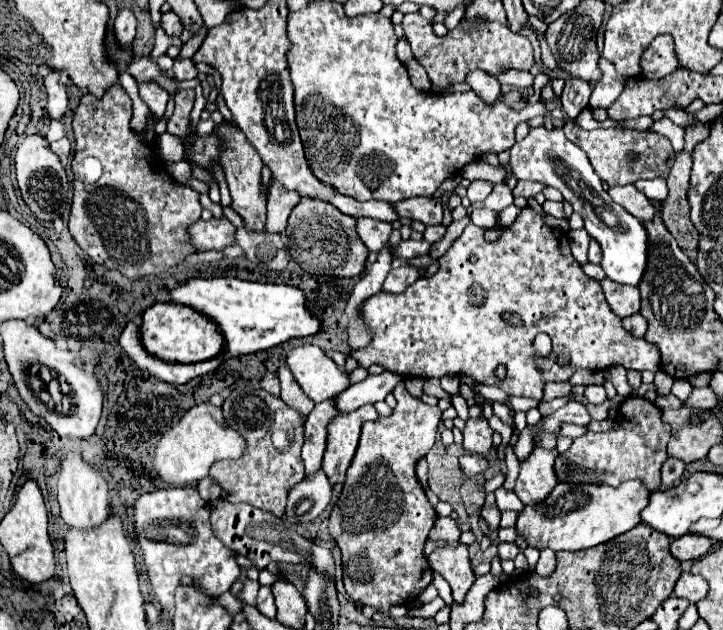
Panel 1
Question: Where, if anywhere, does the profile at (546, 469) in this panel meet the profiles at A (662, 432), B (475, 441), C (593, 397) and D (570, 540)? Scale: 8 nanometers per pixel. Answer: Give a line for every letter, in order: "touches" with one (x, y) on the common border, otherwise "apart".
A: touches (554, 469)
B: apart
C: apart
D: touches (545, 500)

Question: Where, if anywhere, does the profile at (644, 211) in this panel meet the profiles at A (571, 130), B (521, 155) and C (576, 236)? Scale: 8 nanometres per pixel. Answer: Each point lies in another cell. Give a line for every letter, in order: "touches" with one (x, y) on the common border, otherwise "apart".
A: touches (622, 185)
B: touches (624, 207)
C: apart

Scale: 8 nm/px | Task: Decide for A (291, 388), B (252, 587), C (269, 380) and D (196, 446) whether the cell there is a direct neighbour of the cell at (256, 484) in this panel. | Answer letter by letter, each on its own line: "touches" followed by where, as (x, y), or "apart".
A: touches (292, 407)
B: apart
C: touches (267, 391)
D: touches (239, 433)

